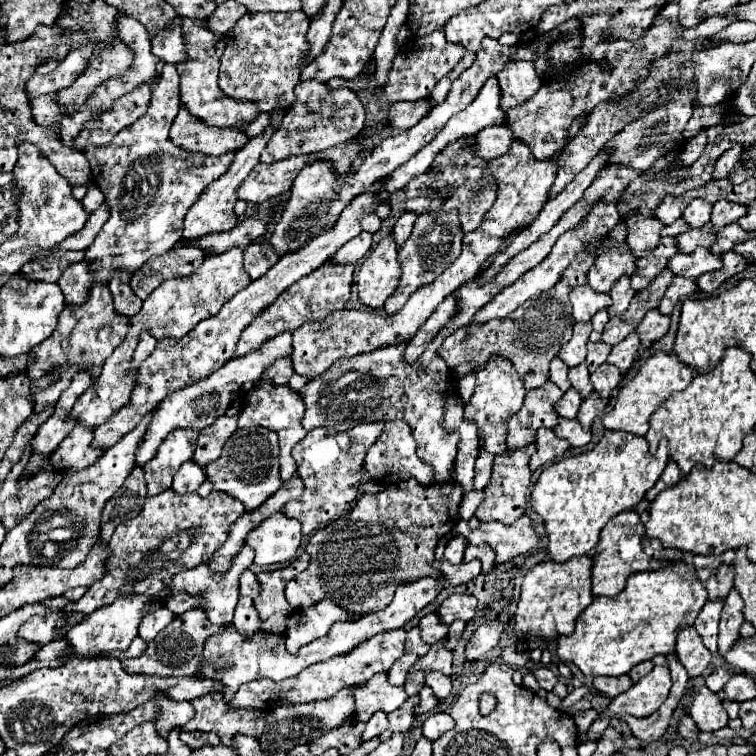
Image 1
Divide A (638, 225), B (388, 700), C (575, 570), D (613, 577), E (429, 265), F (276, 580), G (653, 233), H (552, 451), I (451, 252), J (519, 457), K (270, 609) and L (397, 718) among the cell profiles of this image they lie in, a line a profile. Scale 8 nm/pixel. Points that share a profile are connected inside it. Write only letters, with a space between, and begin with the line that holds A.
A G
B
C
D
E I
F K
H
J
L

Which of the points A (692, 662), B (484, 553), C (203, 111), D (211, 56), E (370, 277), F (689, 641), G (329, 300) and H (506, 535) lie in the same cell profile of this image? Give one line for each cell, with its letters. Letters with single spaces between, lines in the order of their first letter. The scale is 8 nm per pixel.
A F
B
C D
E
G
H

